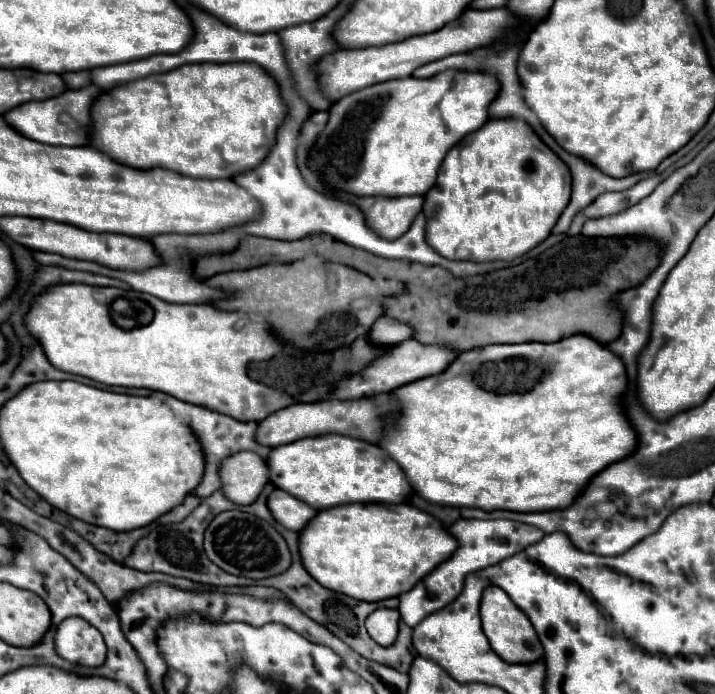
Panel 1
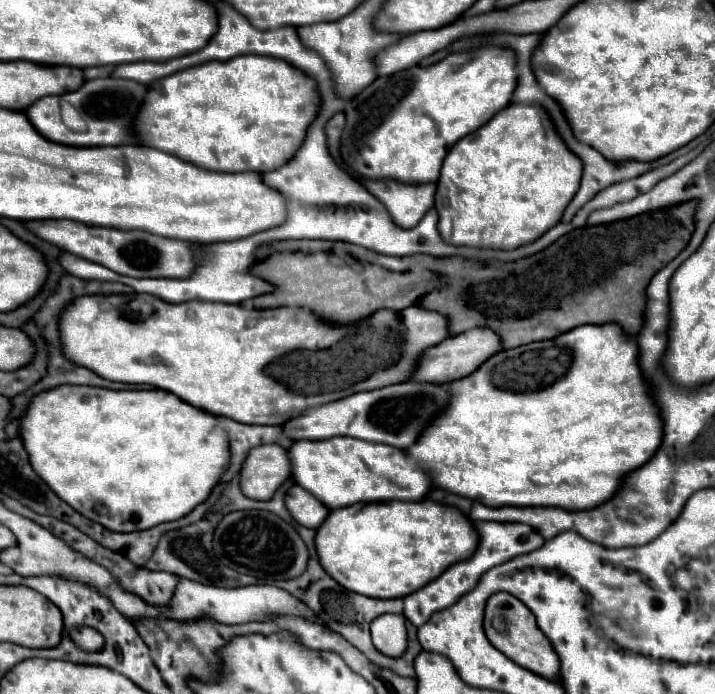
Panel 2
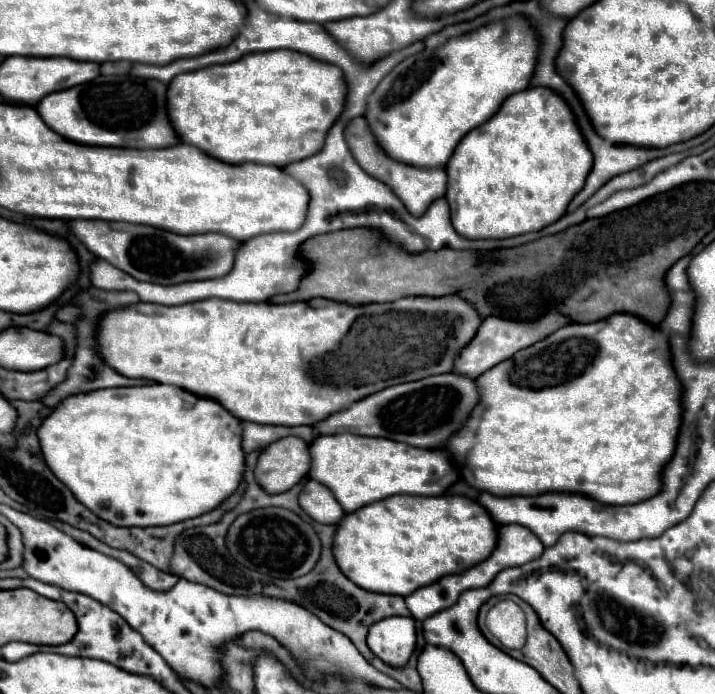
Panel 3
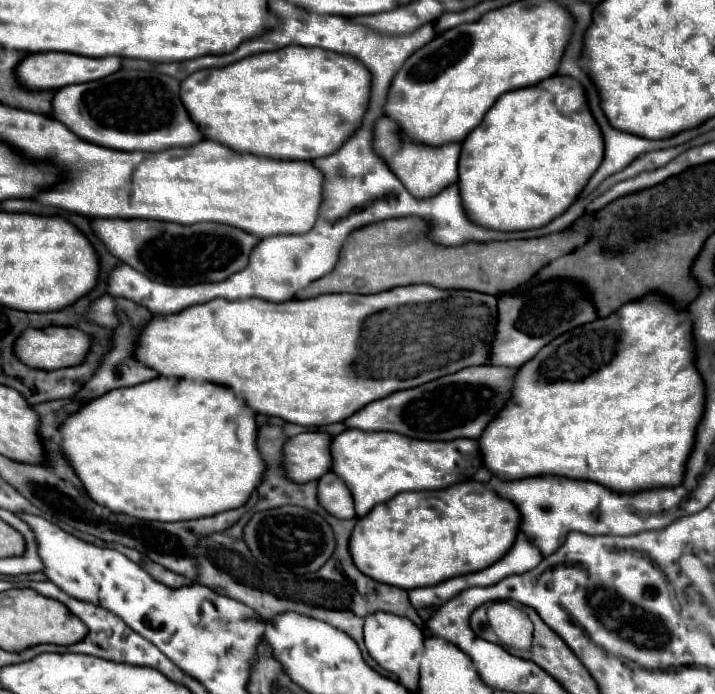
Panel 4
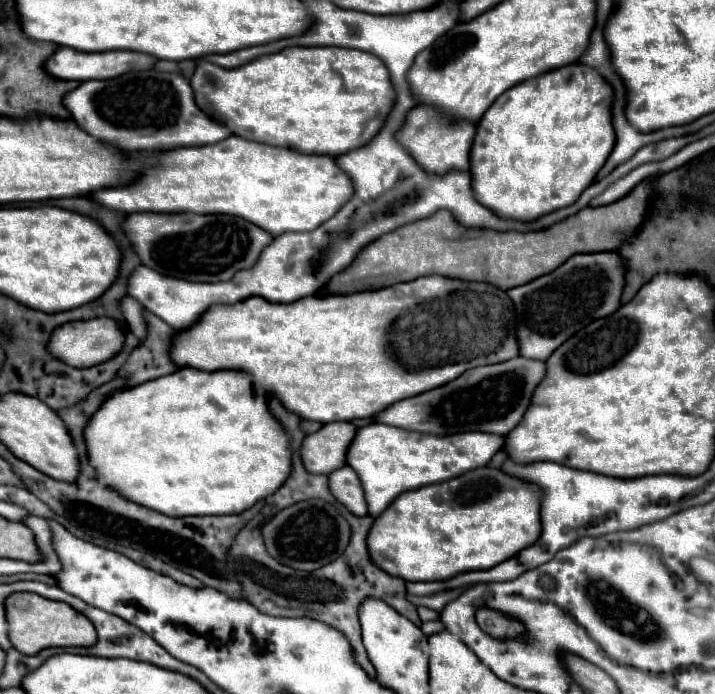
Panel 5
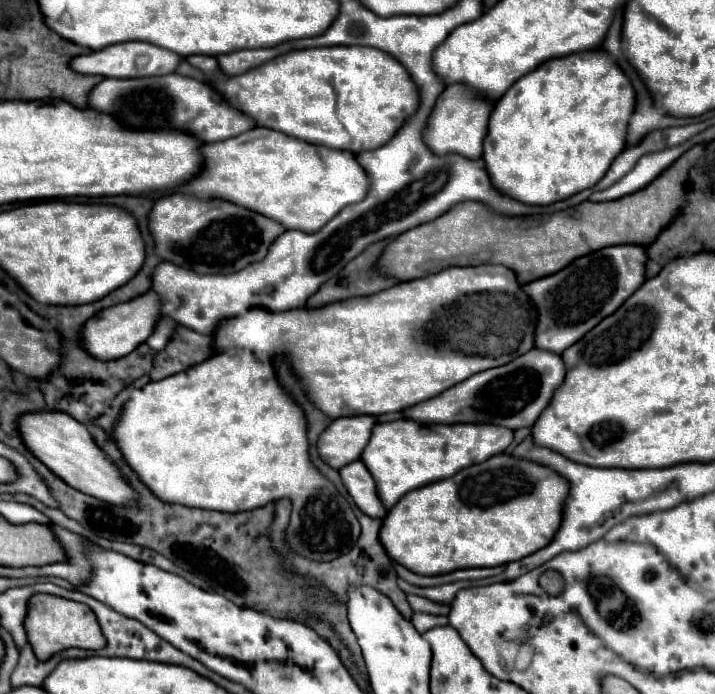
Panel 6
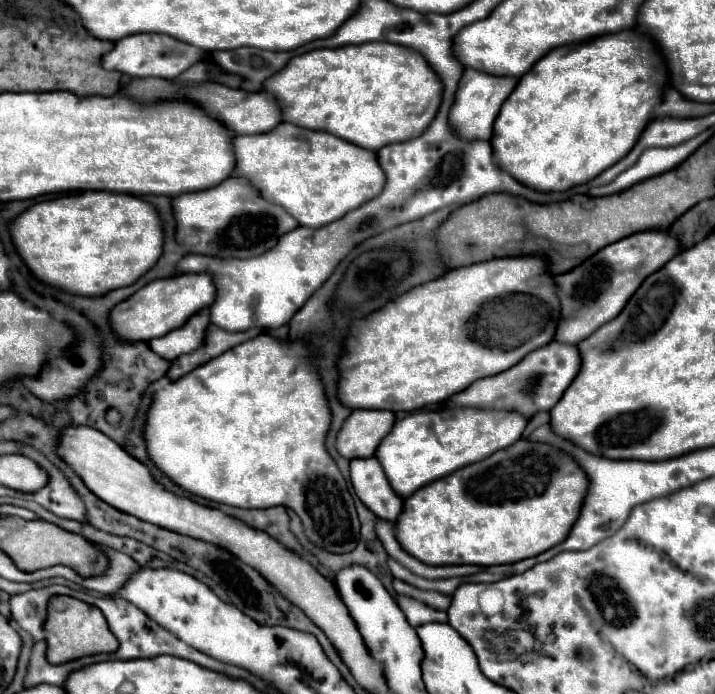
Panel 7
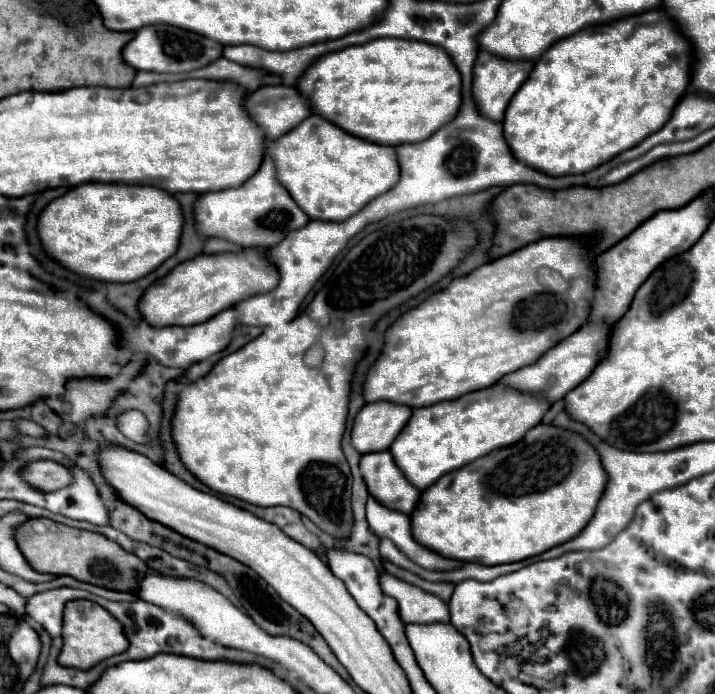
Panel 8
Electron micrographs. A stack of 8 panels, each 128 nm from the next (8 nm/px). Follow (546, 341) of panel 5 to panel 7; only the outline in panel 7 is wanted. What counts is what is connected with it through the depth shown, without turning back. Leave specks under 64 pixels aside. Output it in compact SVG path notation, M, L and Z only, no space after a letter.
M644 230L602 248L578 268L556 276L554 280L560 288L562 300L562 320L556 332L556 340L578 344L594 334L602 324L610 322L622 312L622 308L644 282L644 278L660 270L660 266L664 266L680 250L680 240L672 232Z

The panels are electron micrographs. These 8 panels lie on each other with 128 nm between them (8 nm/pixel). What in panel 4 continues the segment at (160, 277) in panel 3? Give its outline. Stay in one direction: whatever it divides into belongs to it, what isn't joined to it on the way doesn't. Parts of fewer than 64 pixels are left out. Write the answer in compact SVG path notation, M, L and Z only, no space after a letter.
M94 218L92 228L116 258L140 270L148 278L166 284L222 282L248 264L252 248L260 242L260 238L254 234L218 222L198 222L184 226L174 222L138 220L138 218L134 220Z

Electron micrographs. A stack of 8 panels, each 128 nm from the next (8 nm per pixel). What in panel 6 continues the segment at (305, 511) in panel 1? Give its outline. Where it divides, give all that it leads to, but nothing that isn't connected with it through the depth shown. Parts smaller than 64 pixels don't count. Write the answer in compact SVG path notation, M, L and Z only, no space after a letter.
M356 460L348 466L344 466L340 470L340 476L342 476L346 490L350 492L350 496L358 504L358 508L364 510L364 514L368 514L372 518L380 518L380 520L388 514L388 510L384 508L384 504L376 492L376 482L362 460Z

